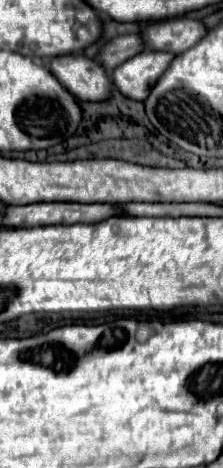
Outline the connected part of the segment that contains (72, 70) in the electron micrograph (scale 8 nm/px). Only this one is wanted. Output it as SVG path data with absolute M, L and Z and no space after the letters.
M86 55L54 57L52 73L80 101L106 101L112 95L110 75L96 59Z

